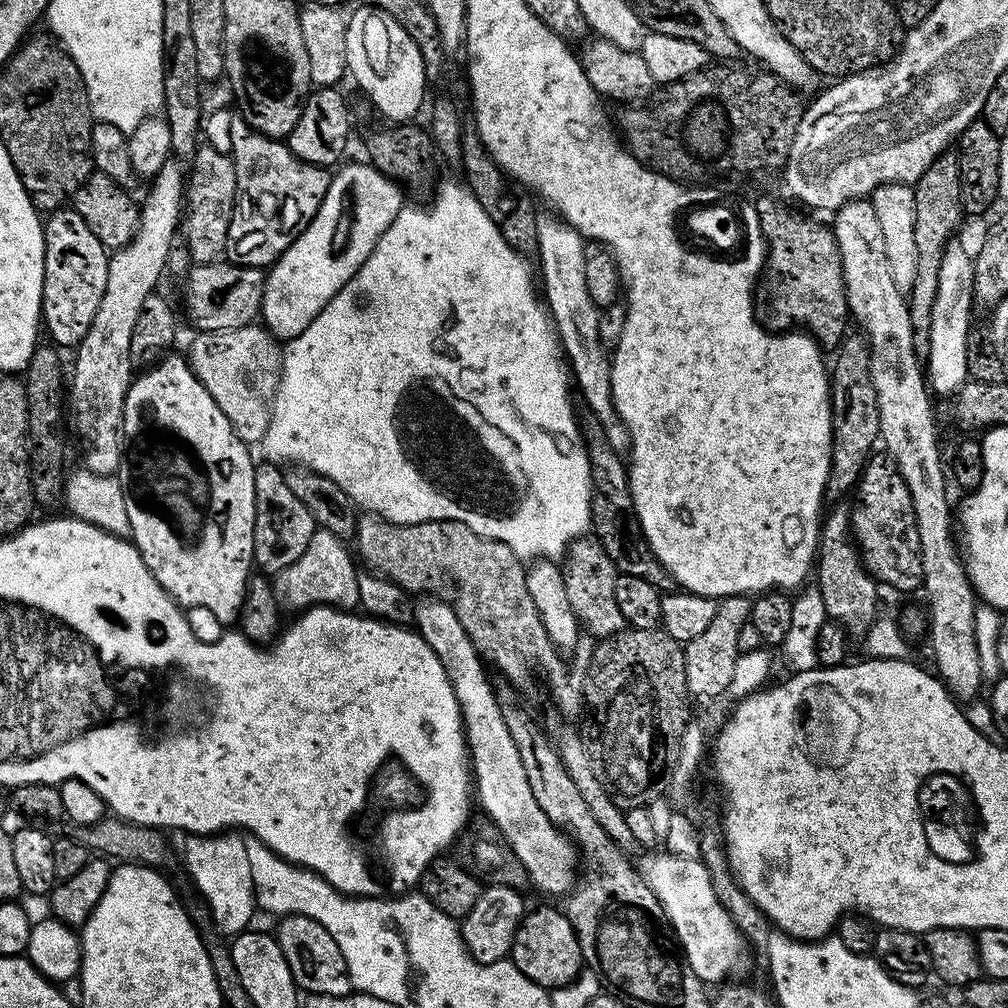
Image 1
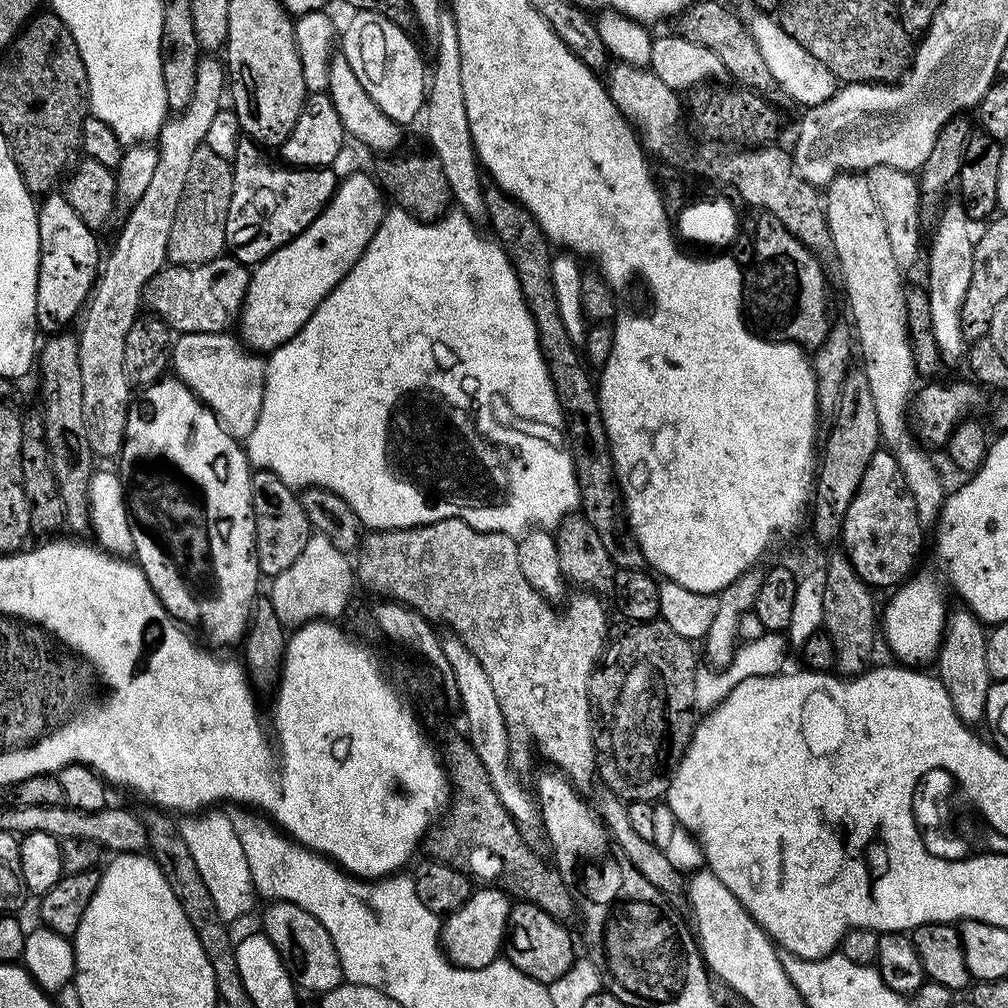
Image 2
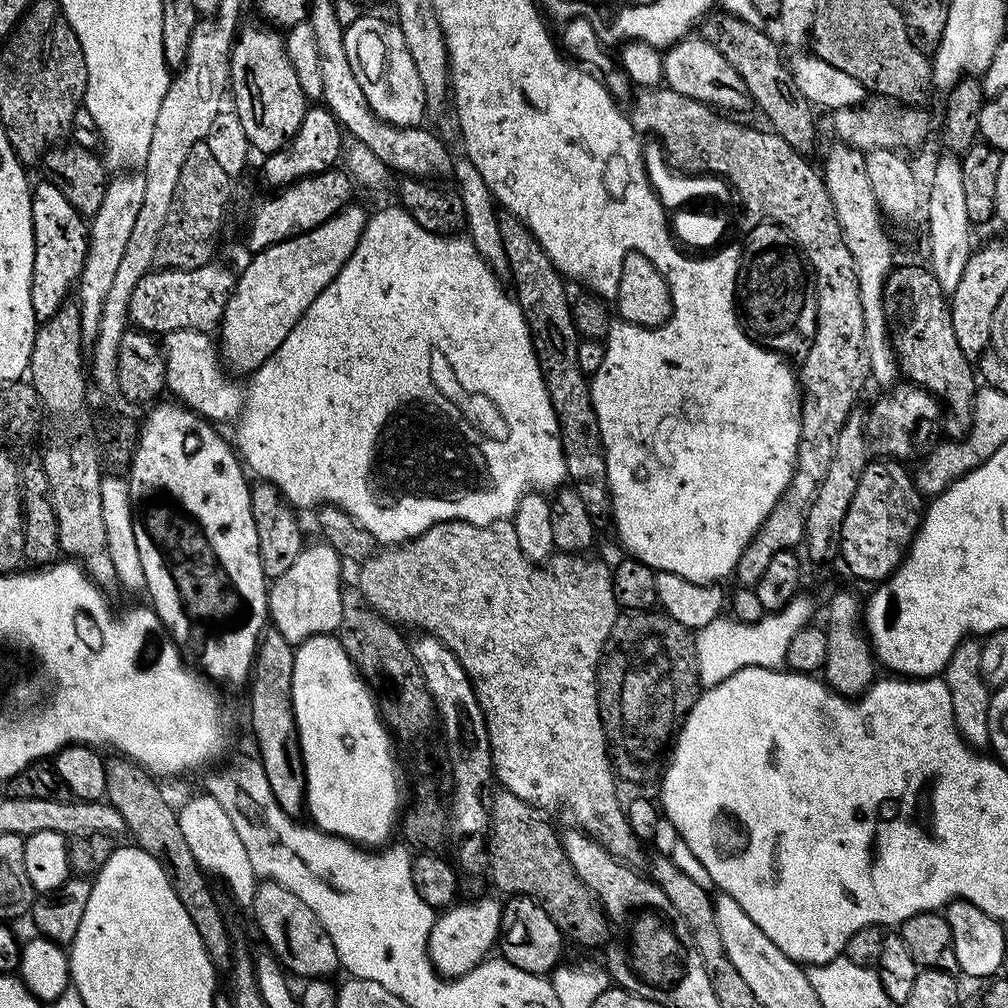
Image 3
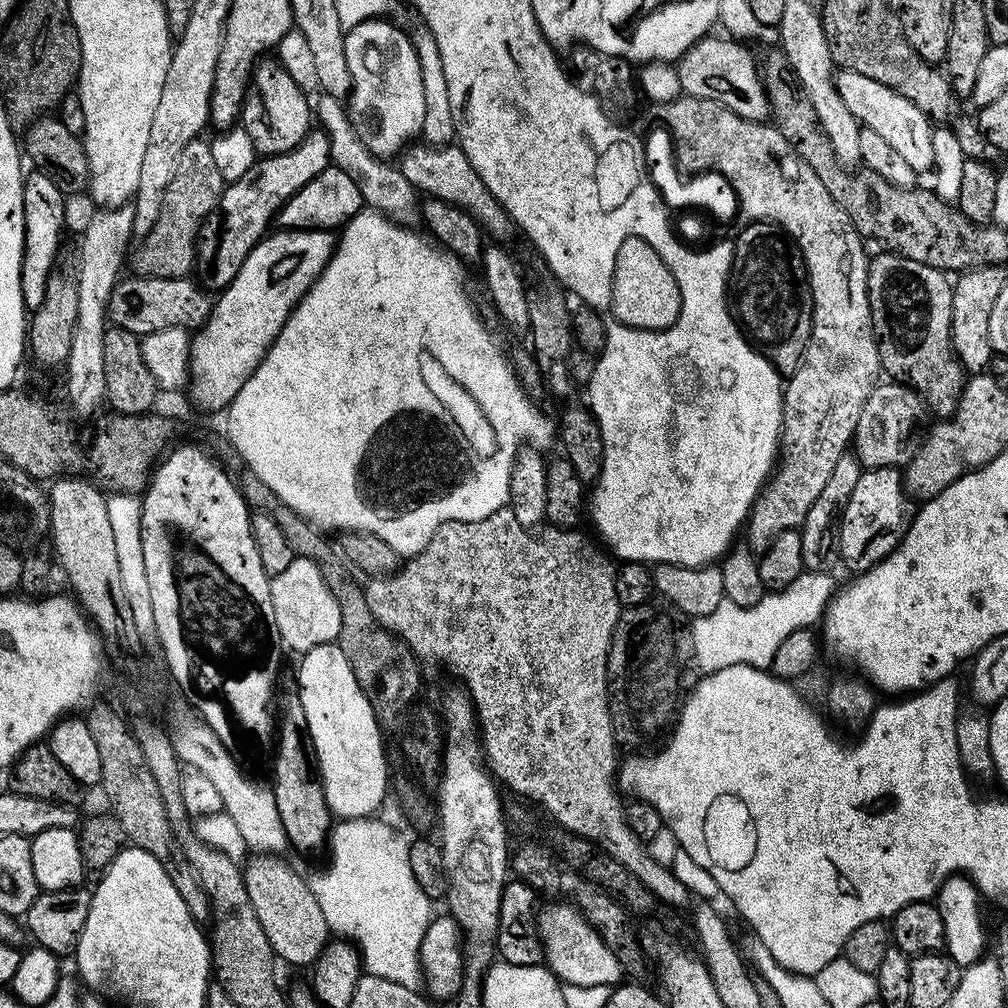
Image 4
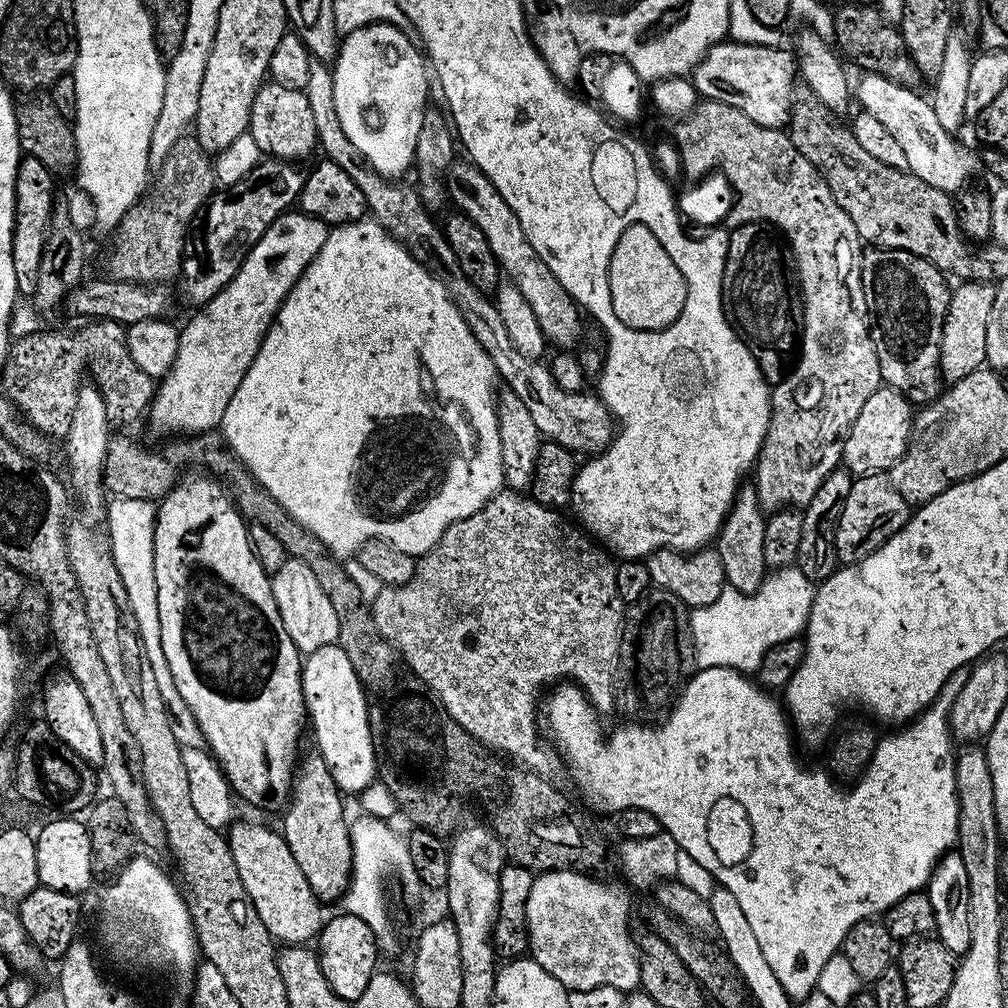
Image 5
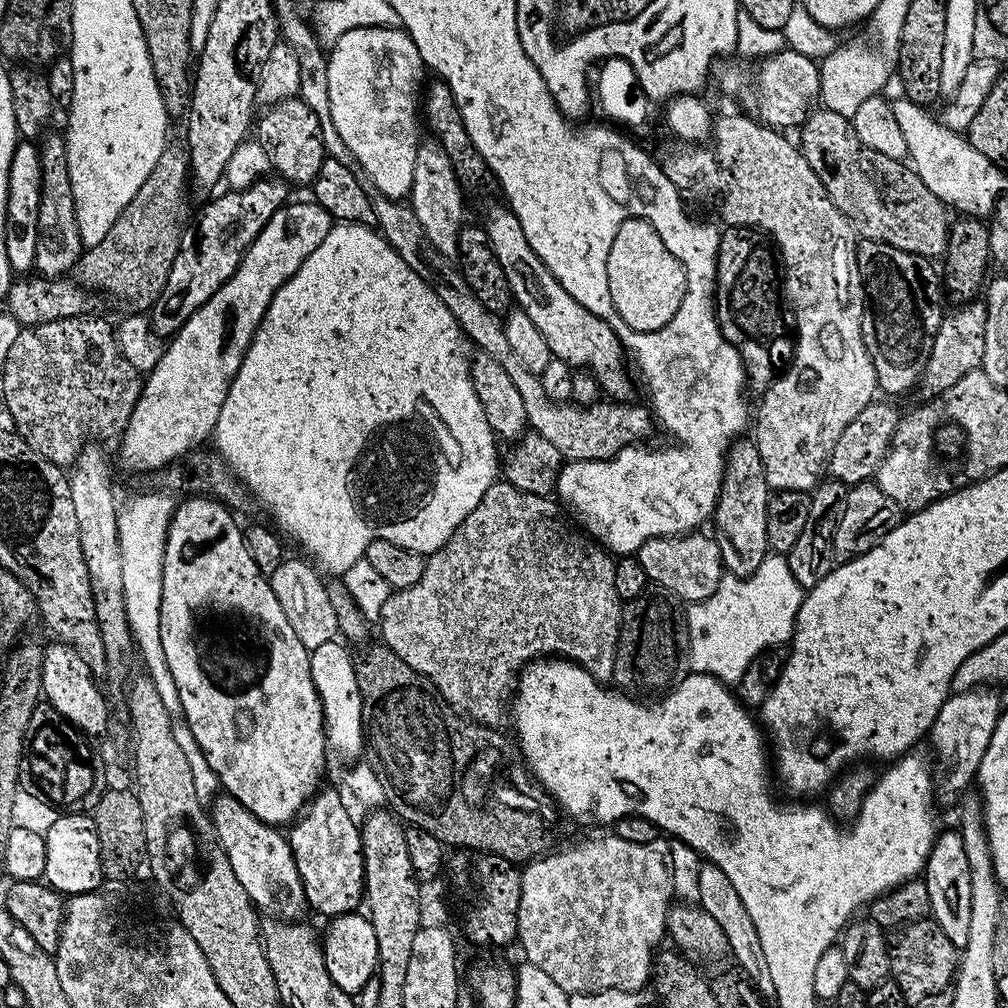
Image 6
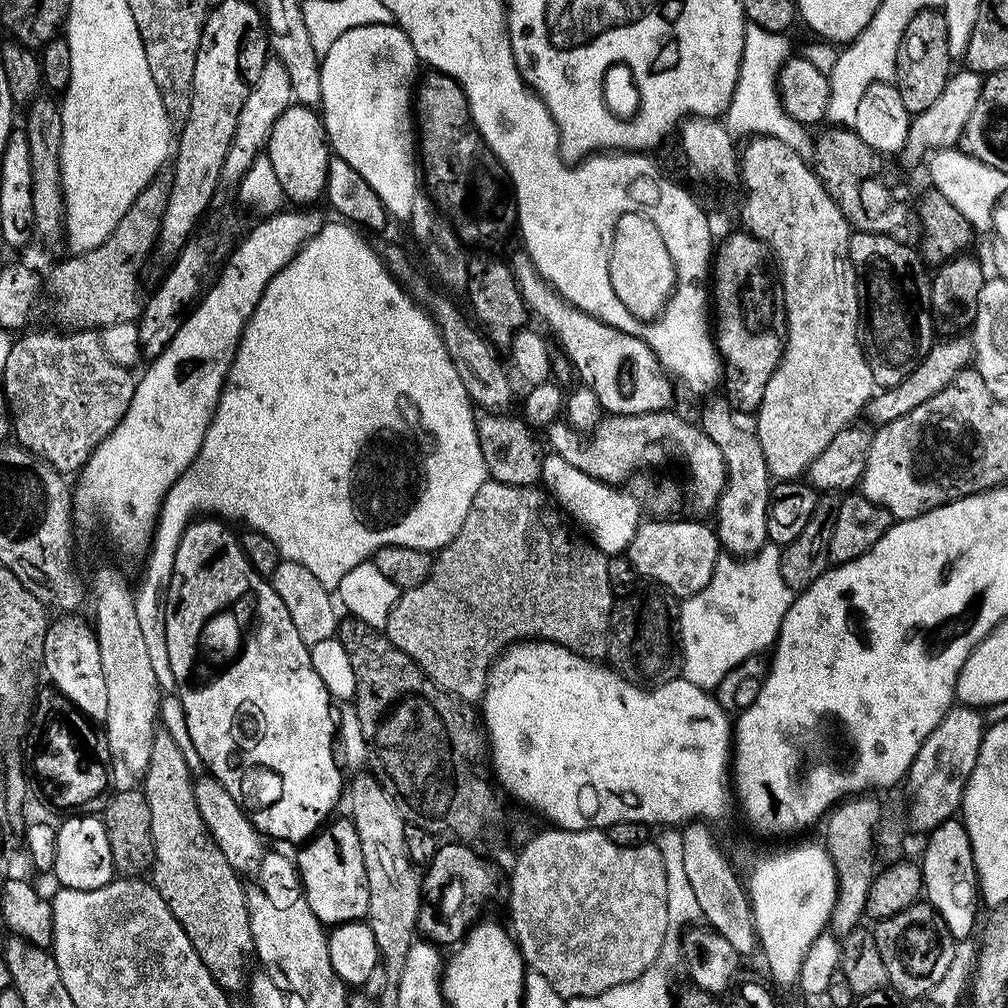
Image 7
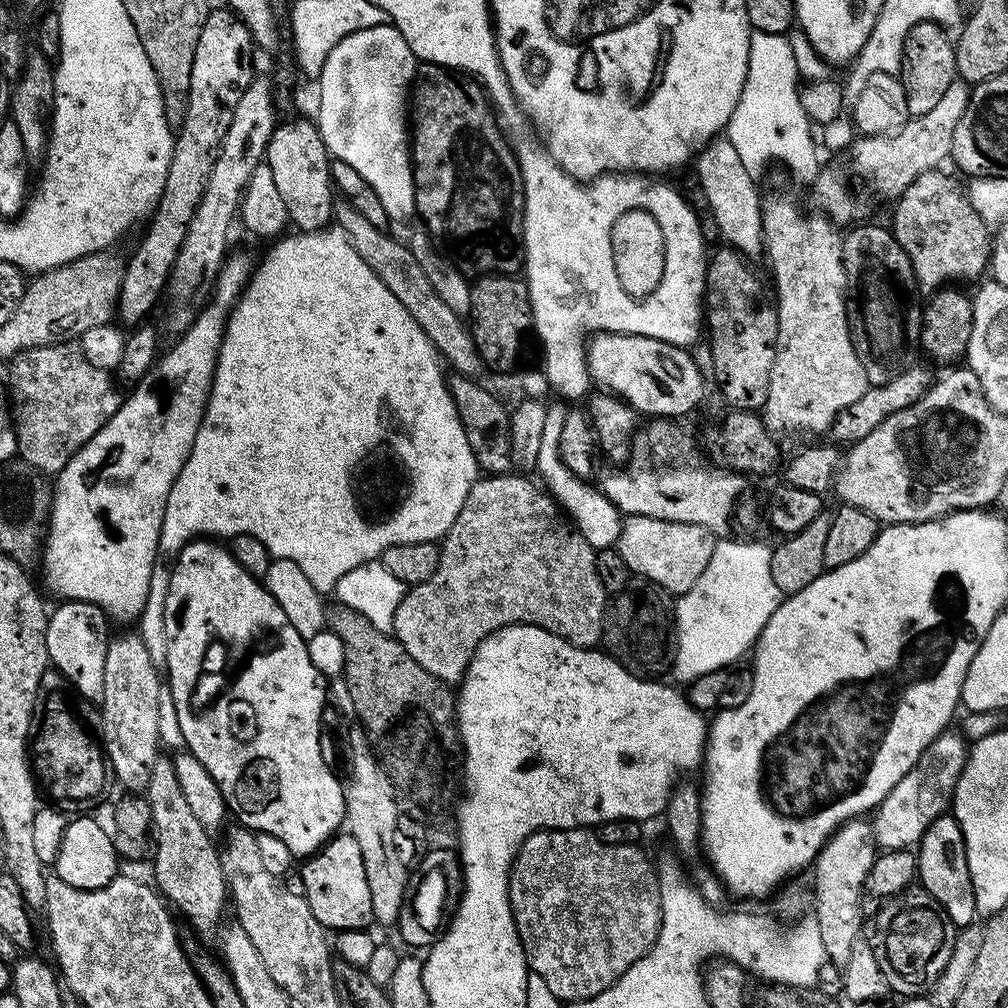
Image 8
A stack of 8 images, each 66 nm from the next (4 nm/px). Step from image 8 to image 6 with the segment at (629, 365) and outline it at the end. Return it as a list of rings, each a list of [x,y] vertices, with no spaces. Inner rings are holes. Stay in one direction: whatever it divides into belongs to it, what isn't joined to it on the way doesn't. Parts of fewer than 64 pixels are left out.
[[[507,203],[492,204],[482,219],[482,226],[490,238],[490,246],[494,250],[494,258],[502,265],[506,273],[506,282],[512,292],[515,307],[524,312],[538,326],[542,338],[546,338],[546,346],[550,346],[555,359],[572,365],[573,369],[586,368],[592,372],[600,384],[601,393],[616,402],[629,399],[632,392],[632,380],[628,377],[628,368],[624,365],[626,349],[614,330],[598,314],[590,314],[582,302],[574,302],[566,290],[562,290],[562,282],[550,274],[550,270],[534,254],[534,246],[526,242],[526,234],[522,234],[522,222],[514,215]]]

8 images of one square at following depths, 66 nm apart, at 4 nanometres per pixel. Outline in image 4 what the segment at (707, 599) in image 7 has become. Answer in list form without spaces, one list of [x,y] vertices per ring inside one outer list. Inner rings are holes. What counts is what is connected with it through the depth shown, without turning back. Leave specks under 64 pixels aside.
[[[803,572],[790,586],[781,592],[768,592],[756,606],[743,608],[724,599],[714,610],[705,616],[697,616],[691,621],[694,638],[696,666],[701,673],[717,672],[726,666],[749,664],[755,668],[767,669],[771,665],[778,646],[794,630],[812,628],[823,617],[825,608],[832,602],[837,591],[835,575],[827,572]]]

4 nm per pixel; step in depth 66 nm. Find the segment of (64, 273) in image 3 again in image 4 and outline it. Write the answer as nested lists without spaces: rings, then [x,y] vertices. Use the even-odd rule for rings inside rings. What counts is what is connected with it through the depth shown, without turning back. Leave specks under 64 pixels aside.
[[[29,171],[24,177],[22,210],[24,211],[24,253],[22,254],[22,298],[24,307],[35,310],[46,298],[46,282],[61,255],[60,239],[64,236],[64,200],[66,194],[50,182],[45,172]]]

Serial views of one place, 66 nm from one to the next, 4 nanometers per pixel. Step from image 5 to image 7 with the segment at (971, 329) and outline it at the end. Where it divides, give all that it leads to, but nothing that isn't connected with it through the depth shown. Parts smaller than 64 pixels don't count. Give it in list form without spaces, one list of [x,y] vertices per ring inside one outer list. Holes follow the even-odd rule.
[[[953,334],[947,338],[937,339],[933,343],[931,350],[926,354],[926,358],[922,358],[922,362],[918,362],[918,366],[914,366],[914,370],[910,374],[906,374],[906,378],[902,378],[902,382],[898,382],[898,386],[880,388],[868,399],[866,416],[873,420],[873,425],[879,426],[894,422],[894,418],[902,418],[902,414],[910,414],[910,410],[914,410],[918,406],[922,406],[922,402],[927,402],[930,398],[934,398],[934,394],[938,394],[938,390],[946,390],[946,386],[952,384],[954,378],[958,378],[958,374],[962,369],[969,367],[973,360],[974,349],[971,335]]]

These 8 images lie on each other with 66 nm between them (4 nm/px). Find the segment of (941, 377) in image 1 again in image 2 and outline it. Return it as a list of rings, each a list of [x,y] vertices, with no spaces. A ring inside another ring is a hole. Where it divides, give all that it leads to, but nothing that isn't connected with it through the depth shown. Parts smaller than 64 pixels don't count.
[[[958,202],[947,203],[937,217],[936,230],[930,246],[928,256],[928,305],[932,333],[936,344],[940,347],[941,357],[956,360],[965,355],[966,341],[962,330],[962,304],[965,302],[967,287],[970,286],[971,271],[974,268],[973,246],[975,244],[973,233],[970,234],[971,223],[962,204]]]

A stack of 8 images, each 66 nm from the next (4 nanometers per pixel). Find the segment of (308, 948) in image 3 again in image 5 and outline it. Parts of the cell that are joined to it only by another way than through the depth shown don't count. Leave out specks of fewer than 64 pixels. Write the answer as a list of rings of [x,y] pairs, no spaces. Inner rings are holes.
[[[236,822],[227,829],[226,839],[230,854],[234,854],[234,866],[238,866],[238,878],[242,878],[242,886],[273,941],[284,946],[304,946],[315,941],[326,921],[325,914],[320,913],[322,902],[310,890],[310,882],[306,882],[306,874],[294,862],[283,835],[262,824]]]

